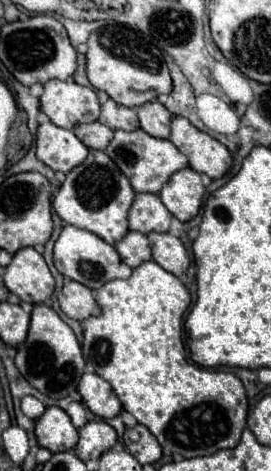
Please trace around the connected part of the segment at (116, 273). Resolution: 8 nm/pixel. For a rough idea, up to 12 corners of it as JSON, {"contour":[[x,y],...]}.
{"contour":[[66,225],[54,245],[62,275],[100,289],[132,269],[114,245]]}

